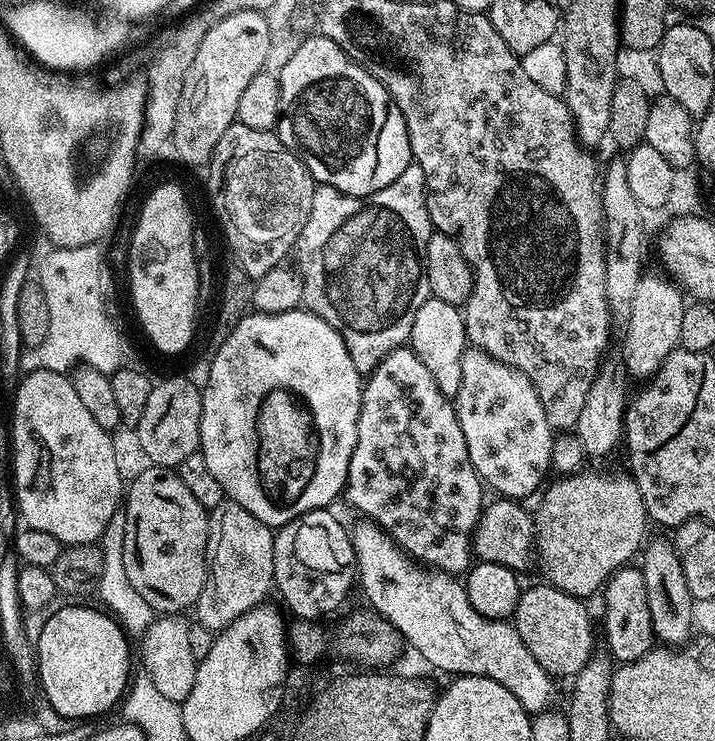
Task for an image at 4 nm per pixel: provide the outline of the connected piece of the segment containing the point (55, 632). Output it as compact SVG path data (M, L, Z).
M74 602L66 610L58 610L58 614L54 614L54 618L42 626L42 634L34 642L38 688L44 691L46 703L68 722L84 722L90 718L87 716L100 716L110 711L115 704L117 707L130 684L129 637L107 611L99 607L83 608L80 604L83 603Z

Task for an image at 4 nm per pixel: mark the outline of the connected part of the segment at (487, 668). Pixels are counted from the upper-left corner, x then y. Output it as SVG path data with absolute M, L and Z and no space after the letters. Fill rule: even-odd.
M361 519L360 524L351 525L350 535L352 538L352 545L354 546L354 554L356 555L356 571L358 573L358 586L364 590L364 596L368 599L367 607L378 613L382 618L386 618L390 621L395 628L400 631L401 641L405 645L408 644L429 664L432 668L437 668L440 672L452 672L453 677L457 676L485 676L486 678L494 678L494 682L502 682L502 686L506 686L506 690L510 690L510 694L514 694L514 698L518 698L518 702L522 702L522 706L530 714L537 712L546 712L553 707L552 695L555 694L556 688L554 685L554 677L550 675L546 670L542 670L542 666L538 666L538 662L534 659L534 654L530 654L530 650L526 650L526 642L522 642L522 638L518 638L518 630L515 623L508 620L491 620L486 618L482 614L478 614L478 610L474 610L474 606L470 606L470 598L468 597L467 587L463 583L460 584L455 575L446 572L437 572L435 570L429 570L416 563L411 556L405 554L401 548L391 539L384 531L372 523L371 520Z

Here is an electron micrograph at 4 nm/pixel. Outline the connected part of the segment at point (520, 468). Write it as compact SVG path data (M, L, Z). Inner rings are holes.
M468 346L461 368L461 386L454 403L474 470L501 497L523 498L531 492L539 493L553 467L554 429L546 422L538 390L534 390L526 374L506 366L481 348Z

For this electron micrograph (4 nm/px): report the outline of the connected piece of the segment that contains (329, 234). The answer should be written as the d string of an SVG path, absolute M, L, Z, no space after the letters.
M414 162L408 164L406 170L402 170L402 174L398 178L394 178L394 182L390 182L390 186L386 186L369 196L351 196L338 191L337 188L329 184L317 184L314 190L310 218L306 218L306 226L302 226L302 234L294 249L294 255L296 255L294 267L299 272L300 281L304 287L303 307L318 318L325 320L330 326L334 326L334 330L338 330L338 334L342 334L342 342L346 342L346 350L350 350L350 358L354 358L354 366L361 374L371 374L380 365L382 358L386 358L386 354L390 354L396 348L405 347L409 343L415 315L430 297L428 275L424 269L424 255L426 254L426 242L431 238L433 231L432 219L426 206L422 166L418 166Z

